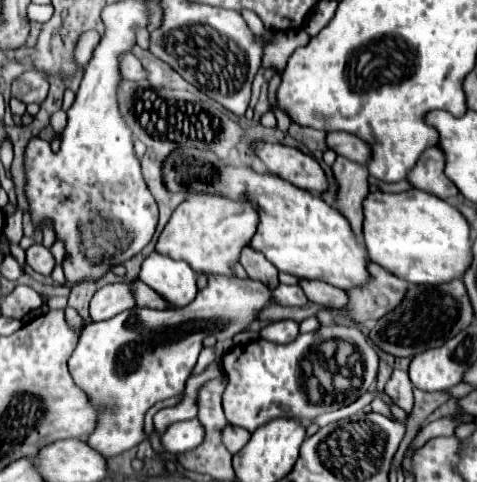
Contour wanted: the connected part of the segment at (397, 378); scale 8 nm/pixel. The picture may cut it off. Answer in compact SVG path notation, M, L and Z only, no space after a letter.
M393 370L391 378L385 386L385 394L391 398L393 404L403 408L411 416L411 410L413 410L413 384L411 384L407 372Z

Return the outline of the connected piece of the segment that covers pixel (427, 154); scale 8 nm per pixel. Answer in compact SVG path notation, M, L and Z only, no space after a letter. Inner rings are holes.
M429 146L417 160L417 164L407 174L407 180L413 188L425 190L439 196L441 200L455 200L459 196L457 186L443 174L445 158L437 146Z

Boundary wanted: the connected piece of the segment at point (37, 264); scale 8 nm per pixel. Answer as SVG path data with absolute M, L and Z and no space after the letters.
M35 244L35 246L31 246L31 248L27 250L27 256L29 256L27 264L29 264L35 272L39 272L39 274L43 274L43 276L49 276L49 274L51 274L51 270L53 270L53 266L55 266L55 260L53 260L53 256L51 256L51 252L49 252L47 248L43 248L41 244Z

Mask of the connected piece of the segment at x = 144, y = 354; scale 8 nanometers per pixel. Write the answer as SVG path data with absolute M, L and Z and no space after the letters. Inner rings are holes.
M211 276L207 288L185 308L131 308L115 318L85 326L79 344L69 358L69 372L75 384L87 394L93 408L99 410L97 428L87 444L105 460L141 444L145 440L145 412L155 402L185 390L185 380L195 368L203 338L211 334L217 342L223 342L243 332L255 322L255 316L267 308L267 296L271 294L279 306L307 304L307 296L299 286L279 284L279 288L269 290L257 280Z

